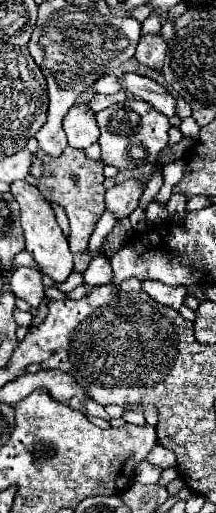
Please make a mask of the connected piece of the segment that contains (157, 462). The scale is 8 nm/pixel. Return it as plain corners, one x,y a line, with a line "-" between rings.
156,444
154,448
152,448
152,452
148,454
148,458
146,458
154,468
158,468
158,470
166,470
166,468
174,468
176,466
176,456
168,450
168,448
164,448
164,446
160,446
160,444

